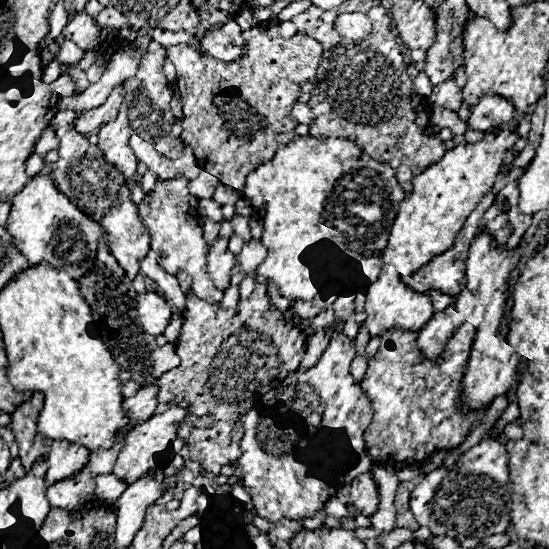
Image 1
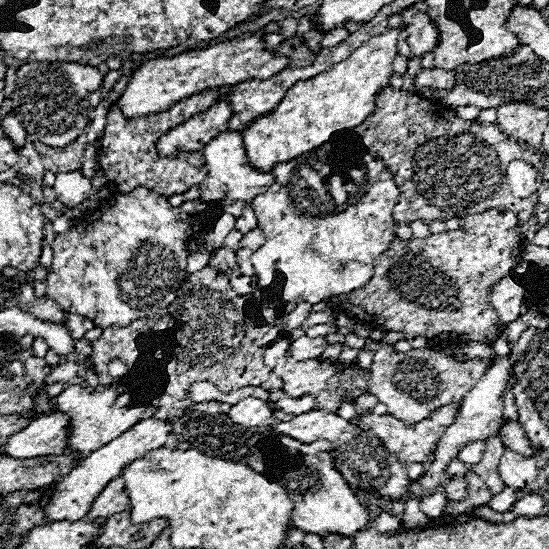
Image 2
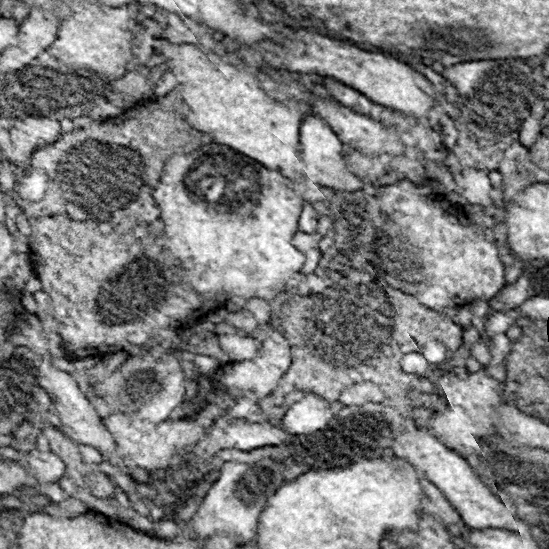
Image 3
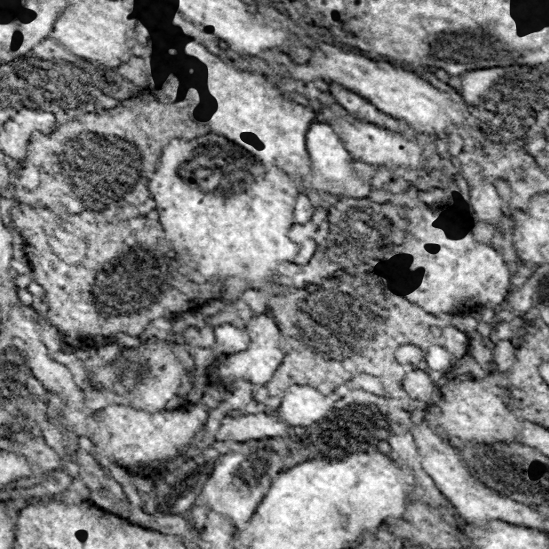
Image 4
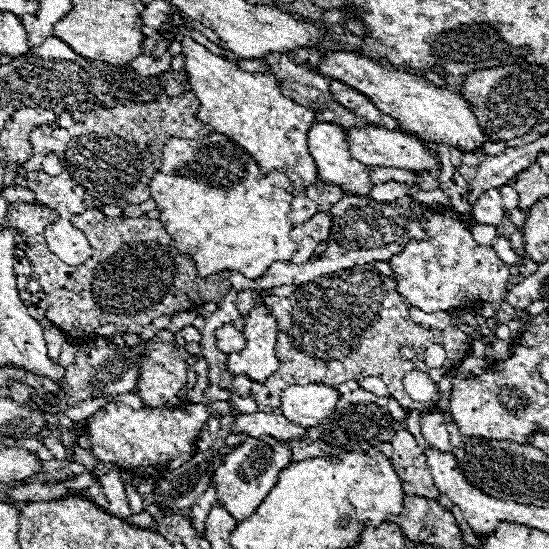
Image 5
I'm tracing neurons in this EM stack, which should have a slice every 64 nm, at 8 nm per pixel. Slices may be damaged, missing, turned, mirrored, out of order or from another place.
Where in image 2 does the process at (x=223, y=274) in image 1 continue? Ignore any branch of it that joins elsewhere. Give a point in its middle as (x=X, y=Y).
(x=302, y=349)

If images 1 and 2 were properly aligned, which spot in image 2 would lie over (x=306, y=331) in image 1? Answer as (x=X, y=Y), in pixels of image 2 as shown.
(x=226, y=263)

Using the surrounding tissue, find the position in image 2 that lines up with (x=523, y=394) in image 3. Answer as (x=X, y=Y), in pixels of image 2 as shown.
(x=28, y=406)

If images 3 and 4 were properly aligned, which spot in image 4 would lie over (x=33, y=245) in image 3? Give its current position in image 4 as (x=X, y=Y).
(x=28, y=237)

